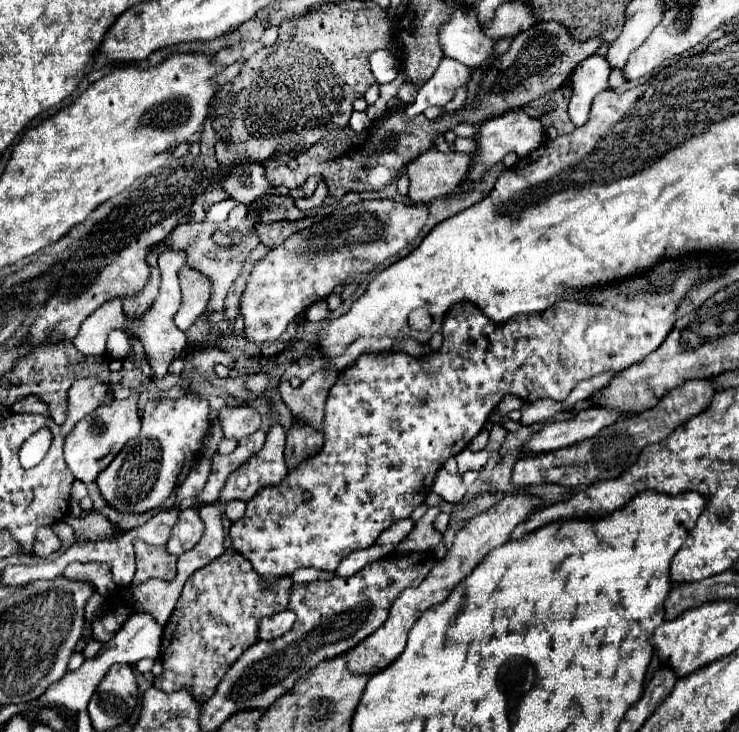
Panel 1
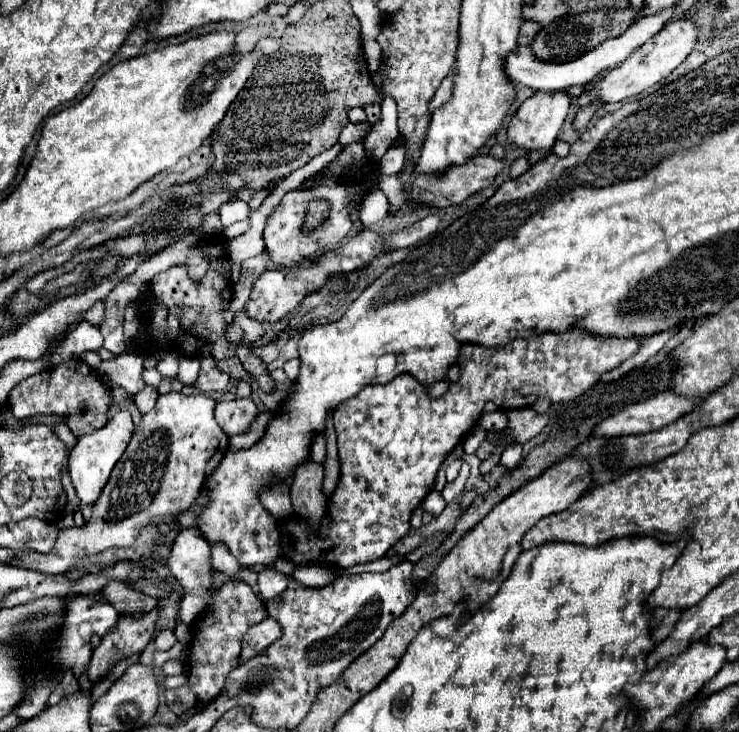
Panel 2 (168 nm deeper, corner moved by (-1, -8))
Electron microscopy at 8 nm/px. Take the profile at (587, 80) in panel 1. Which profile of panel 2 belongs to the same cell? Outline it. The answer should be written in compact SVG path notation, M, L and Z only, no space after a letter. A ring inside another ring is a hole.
M668 11L668 15L652 15L652 17L640 17L636 23L632 23L628 27L628 31L616 39L610 39L608 43L600 43L600 47L594 47L592 51L584 53L580 59L572 59L572 63L542 63L532 59L532 51L528 45L516 47L512 49L506 59L504 59L504 73L508 75L508 79L512 83L524 83L528 87L532 87L534 91L568 91L570 87L584 87L588 83L592 83L600 73L614 69L616 65L620 65L622 61L626 61L640 45L644 45L652 35L656 35L666 23L668 19L674 17L674 11Z

